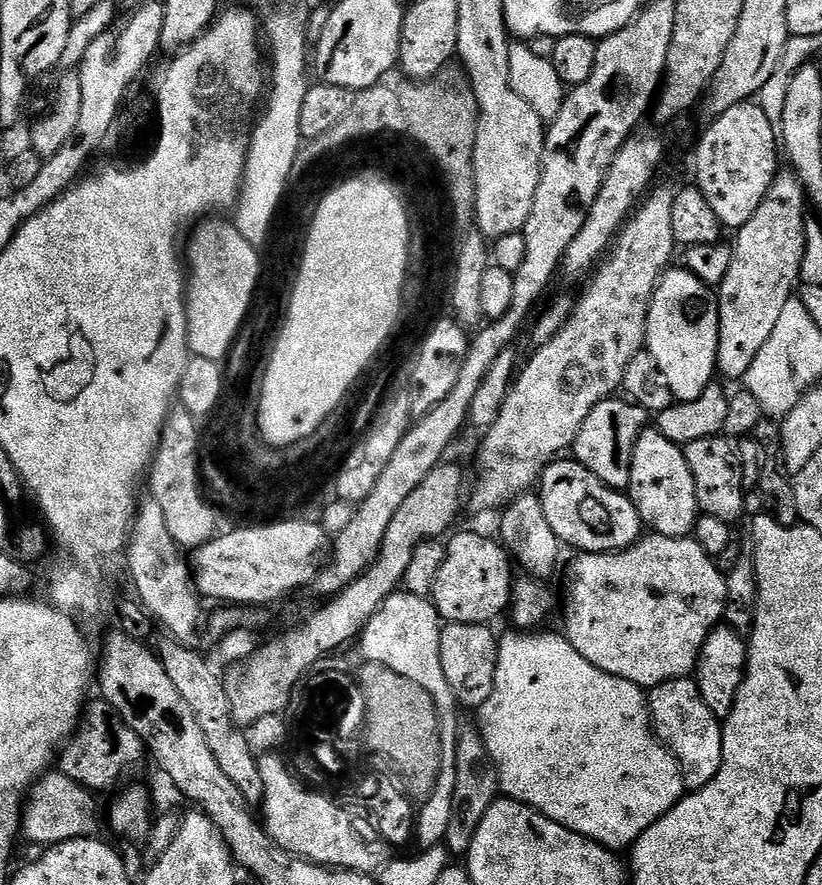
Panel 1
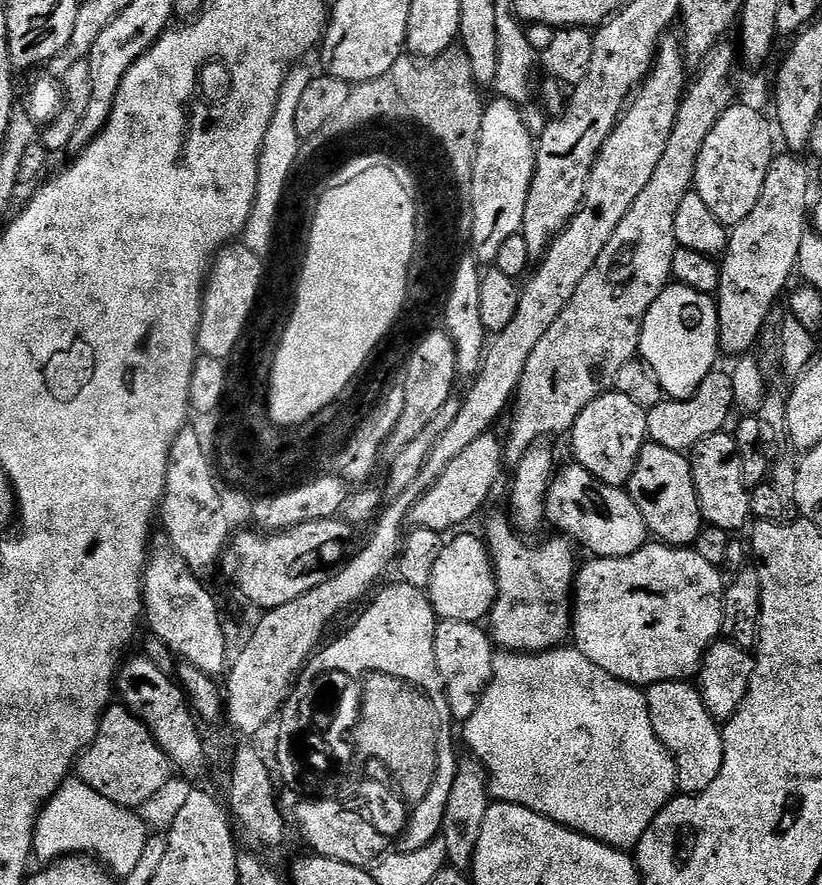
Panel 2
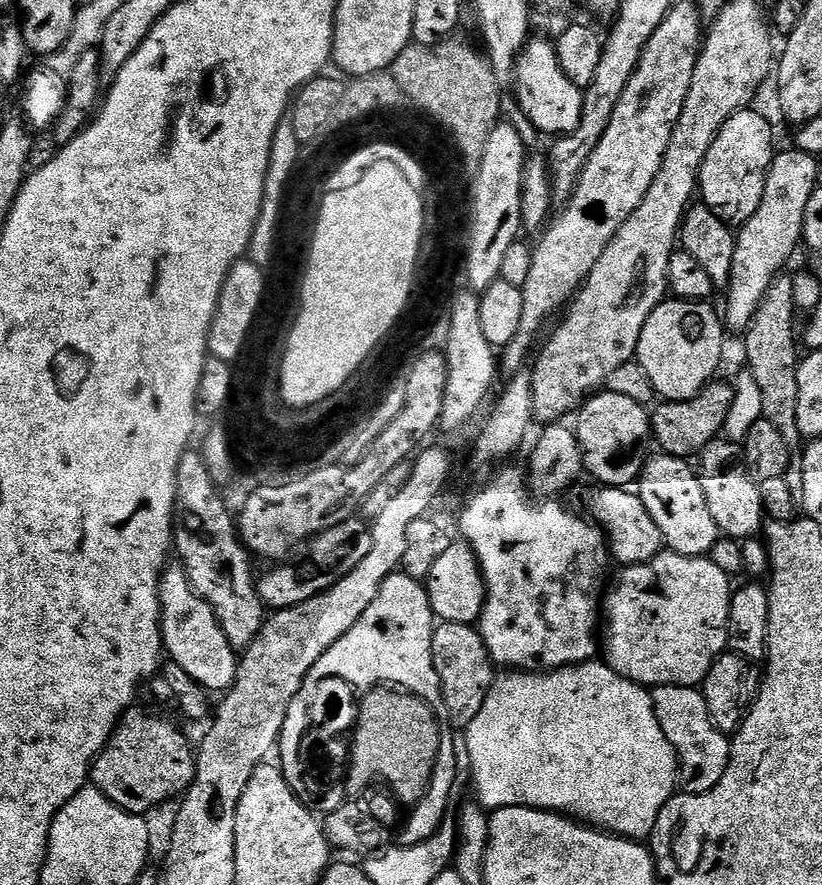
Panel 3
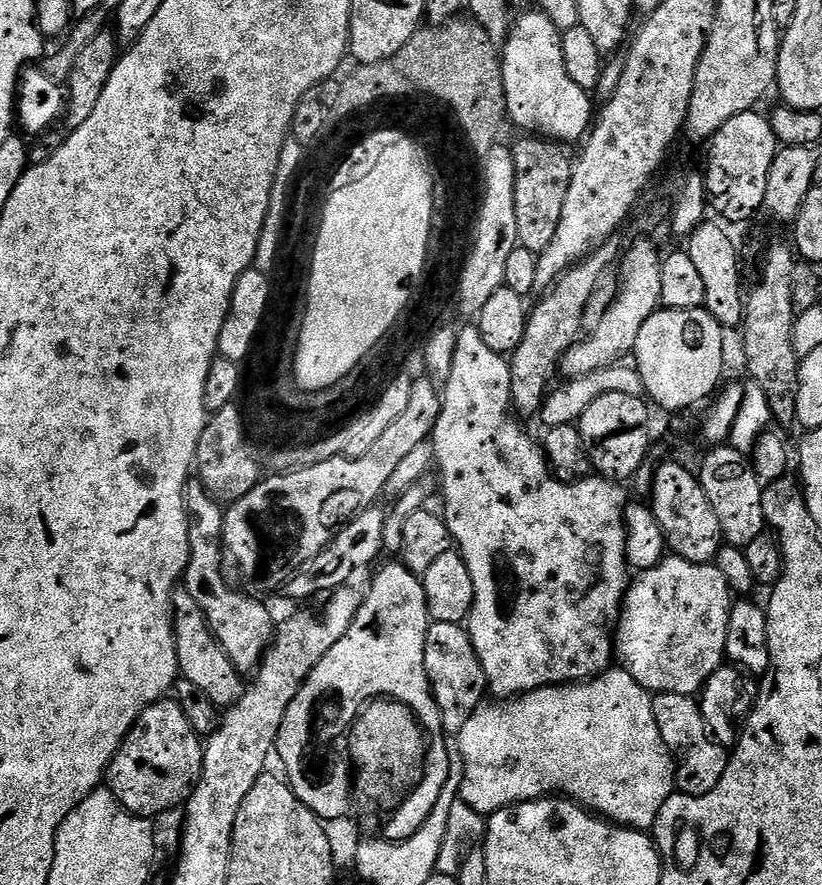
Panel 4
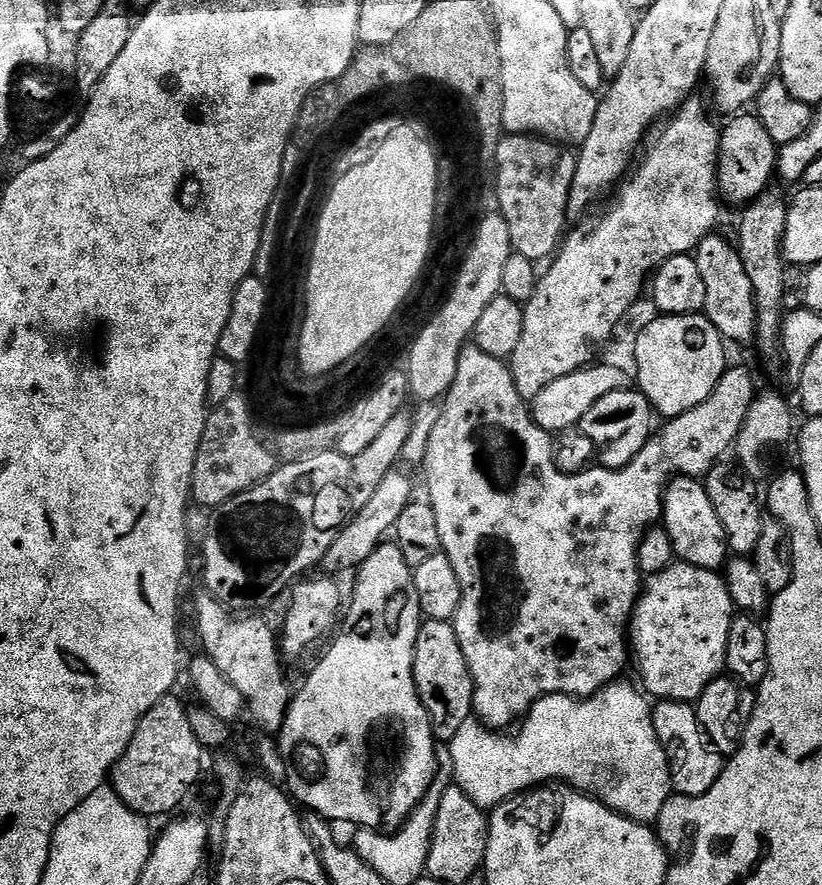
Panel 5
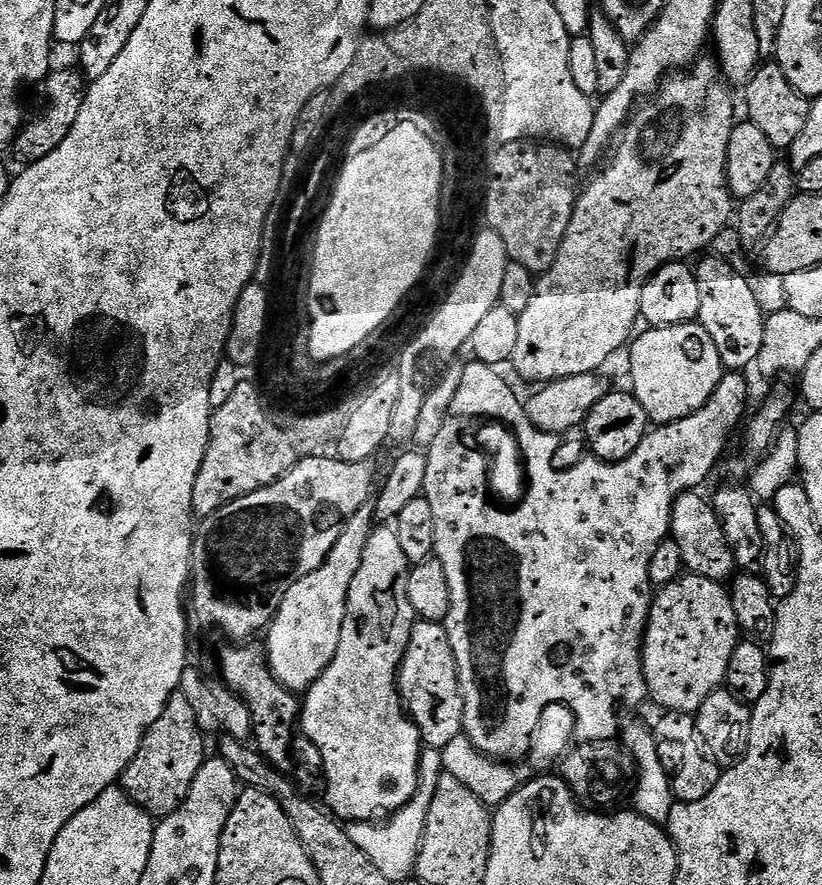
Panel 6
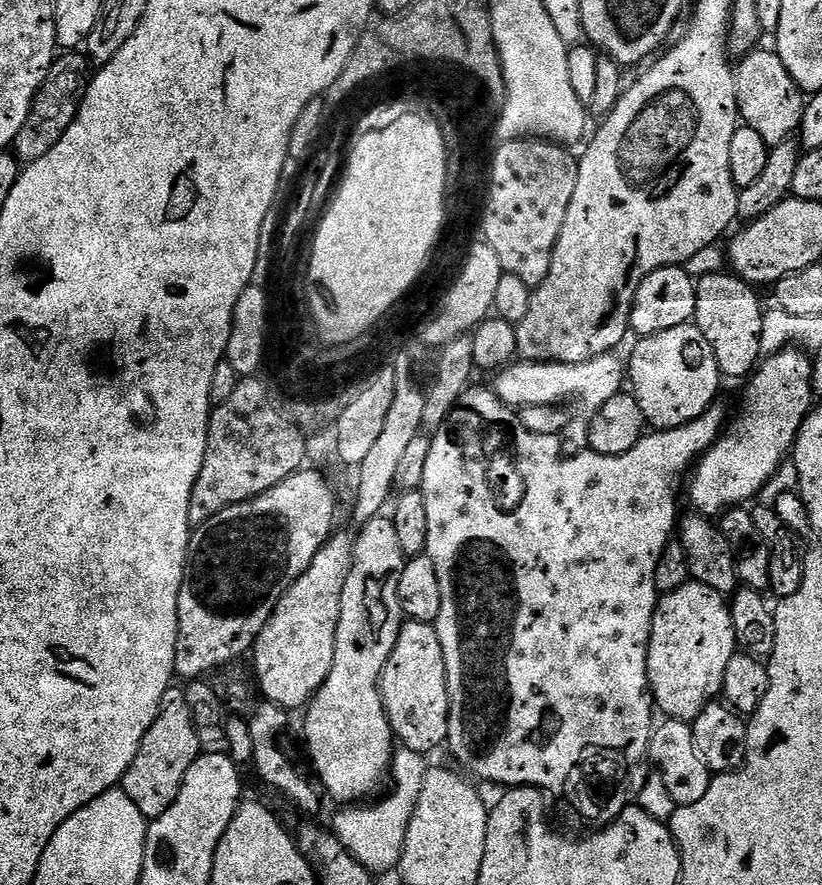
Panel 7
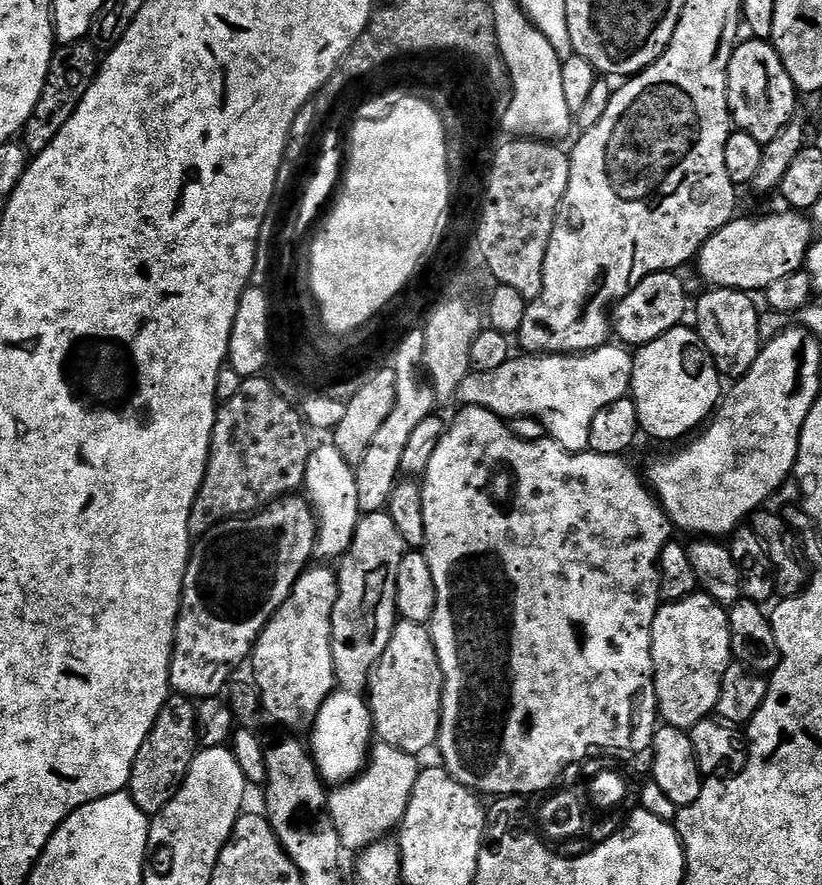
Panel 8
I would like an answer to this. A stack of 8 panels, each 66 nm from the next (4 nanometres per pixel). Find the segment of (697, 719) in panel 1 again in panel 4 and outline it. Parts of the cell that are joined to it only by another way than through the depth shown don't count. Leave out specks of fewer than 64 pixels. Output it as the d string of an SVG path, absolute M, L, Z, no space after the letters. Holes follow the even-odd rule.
M658 692L652 697L652 705L654 722L658 722L658 734L662 734L662 742L666 742L676 762L676 792L682 796L710 794L726 770L729 753L725 745L712 739L702 718L699 699L696 696Z

